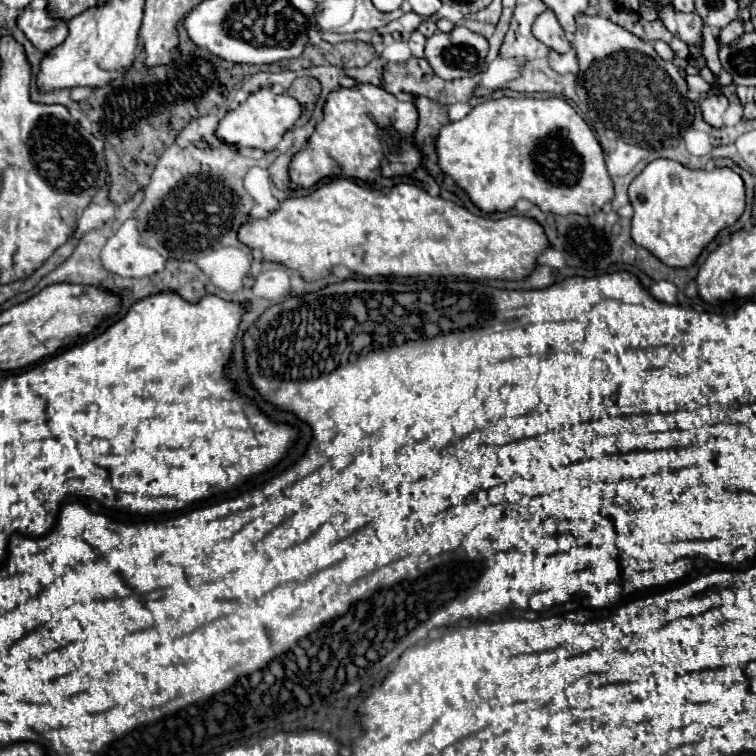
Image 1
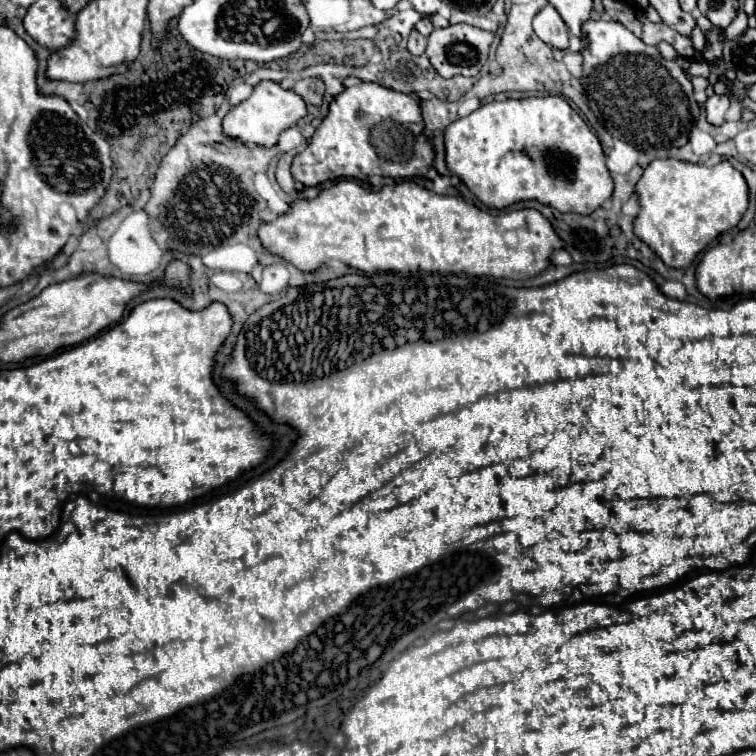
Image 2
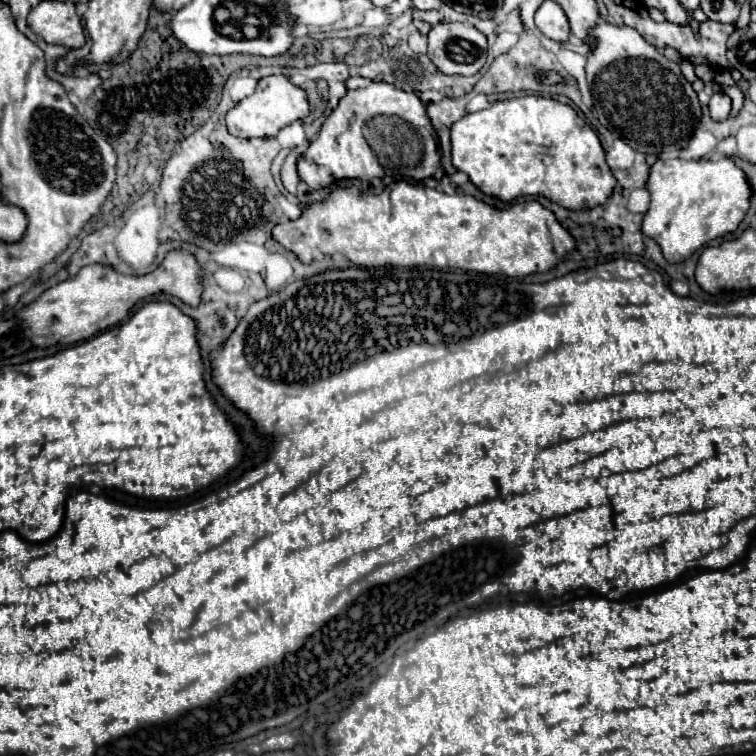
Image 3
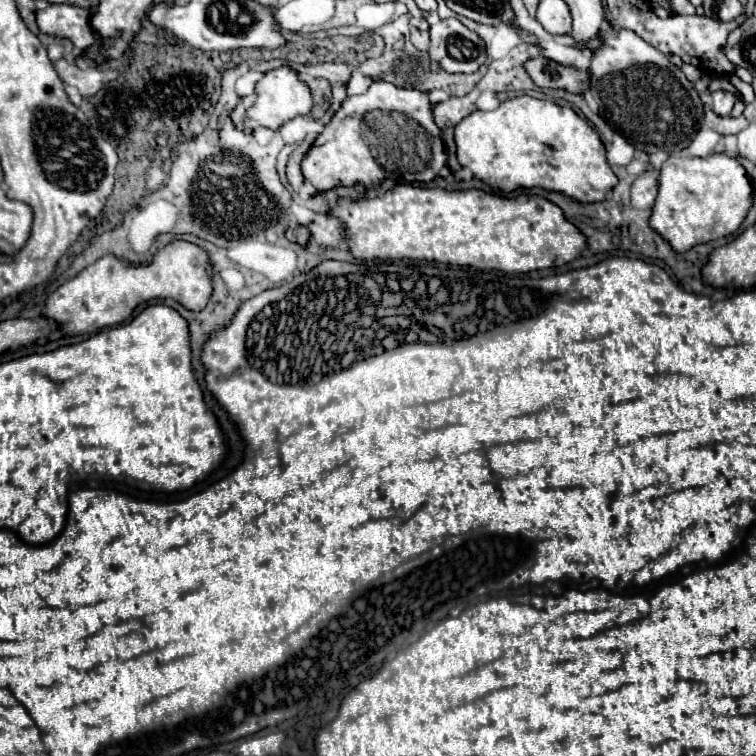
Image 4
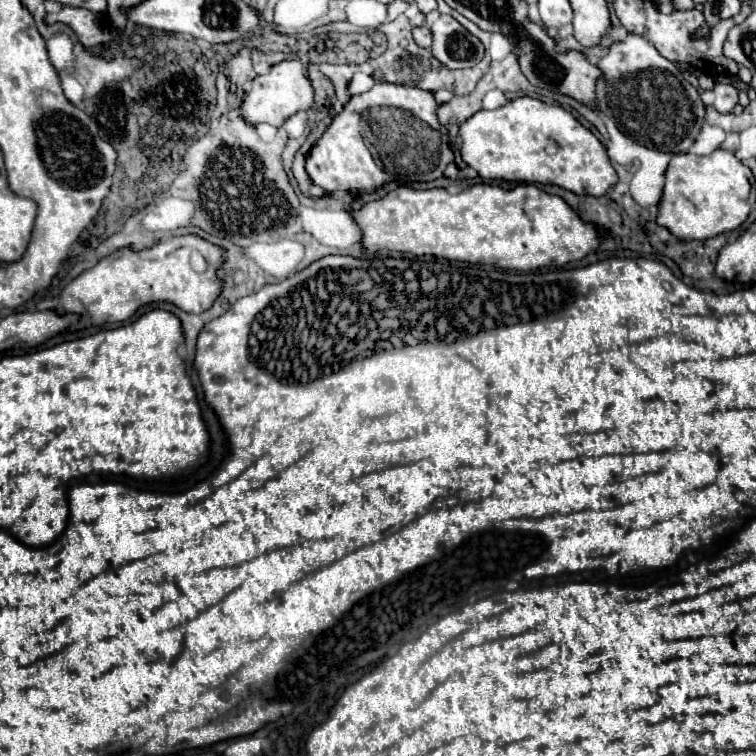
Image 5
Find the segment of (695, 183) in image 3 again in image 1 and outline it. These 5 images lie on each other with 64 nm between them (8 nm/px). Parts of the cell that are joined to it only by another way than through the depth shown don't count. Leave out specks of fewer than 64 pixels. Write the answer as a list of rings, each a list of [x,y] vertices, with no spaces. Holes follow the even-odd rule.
[[[652,160],[628,188],[634,206],[632,238],[666,266],[686,268],[716,234],[732,226],[746,208],[744,180],[730,168],[692,170],[676,160]]]

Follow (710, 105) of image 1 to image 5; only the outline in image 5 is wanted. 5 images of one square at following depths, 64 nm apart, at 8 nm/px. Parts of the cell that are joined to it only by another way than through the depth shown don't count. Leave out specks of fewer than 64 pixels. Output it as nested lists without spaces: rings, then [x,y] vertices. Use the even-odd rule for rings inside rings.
[[[718,82],[714,86],[714,94],[716,94],[716,100],[714,100],[714,108],[722,114],[728,114],[734,110],[734,106],[738,104],[738,90],[732,86],[732,84],[722,84]]]

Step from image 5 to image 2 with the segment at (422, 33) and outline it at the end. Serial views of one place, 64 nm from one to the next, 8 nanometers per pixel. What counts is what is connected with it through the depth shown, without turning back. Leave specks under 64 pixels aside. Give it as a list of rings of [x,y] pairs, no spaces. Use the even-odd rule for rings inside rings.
[[[412,30],[410,38],[408,38],[408,50],[412,54],[416,54],[416,56],[424,54],[424,50],[426,50],[426,36],[422,36],[418,30]]]

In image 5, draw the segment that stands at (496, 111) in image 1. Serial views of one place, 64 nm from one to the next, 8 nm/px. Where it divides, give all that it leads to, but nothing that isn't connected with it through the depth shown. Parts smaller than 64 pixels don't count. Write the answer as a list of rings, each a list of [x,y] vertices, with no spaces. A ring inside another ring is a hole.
[[[516,98],[496,110],[480,110],[460,126],[462,160],[486,180],[526,182],[526,184],[556,184],[582,196],[604,196],[618,182],[618,174],[606,154],[602,142],[586,130],[570,112],[560,106],[544,104],[536,98]]]

